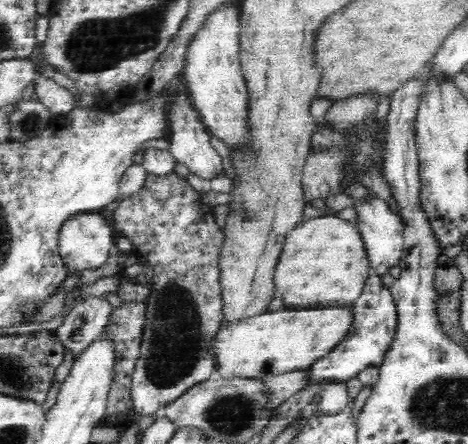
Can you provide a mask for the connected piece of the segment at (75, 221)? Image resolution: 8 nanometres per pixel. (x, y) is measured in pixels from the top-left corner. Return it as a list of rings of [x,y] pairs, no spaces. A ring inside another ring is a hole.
[[[95,213],[70,219],[62,228],[58,249],[72,273],[103,266],[114,244],[113,229],[100,213]]]

